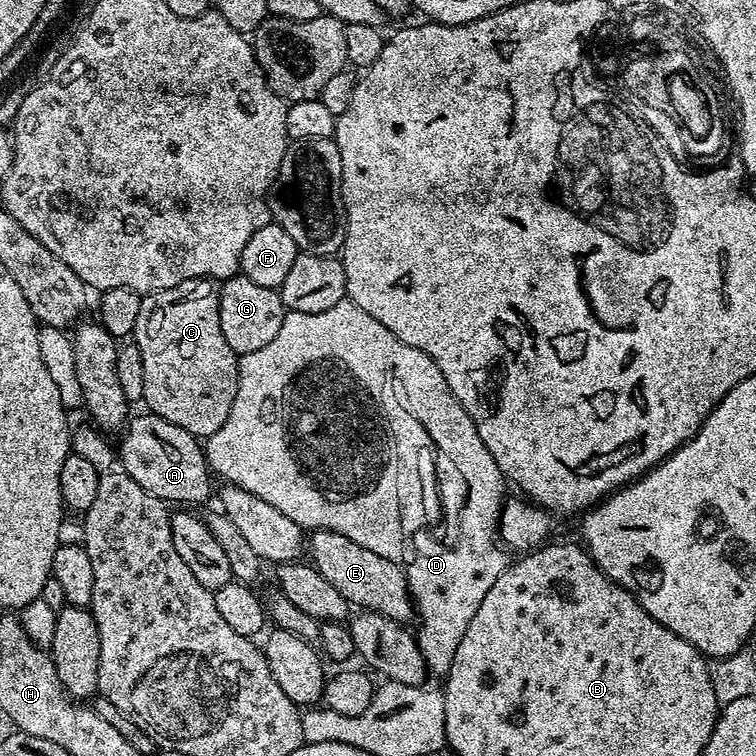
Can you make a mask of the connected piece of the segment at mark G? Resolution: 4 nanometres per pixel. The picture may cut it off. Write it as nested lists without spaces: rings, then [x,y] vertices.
[[[237,274],[223,281],[219,290],[218,322],[230,350],[234,350],[237,357],[254,354],[254,350],[267,346],[278,335],[286,309],[277,289],[258,286],[250,282],[250,278]]]

